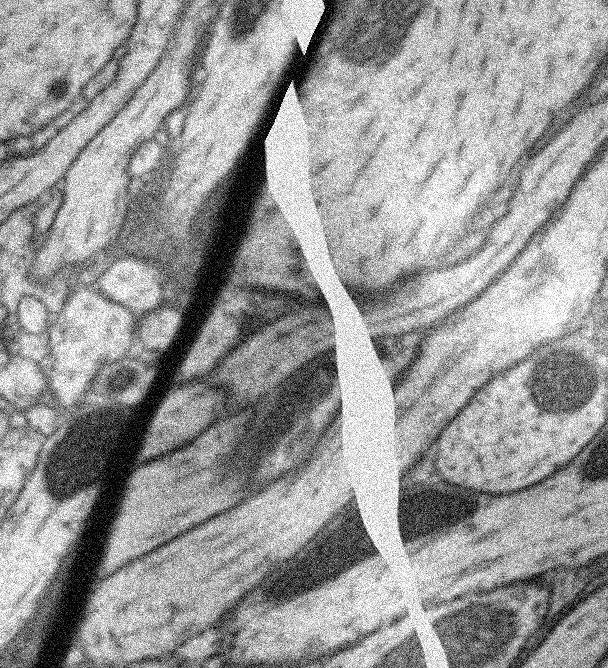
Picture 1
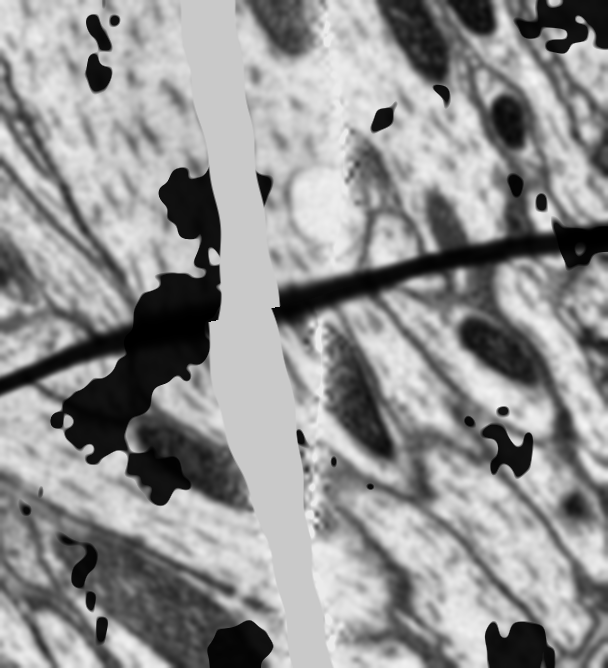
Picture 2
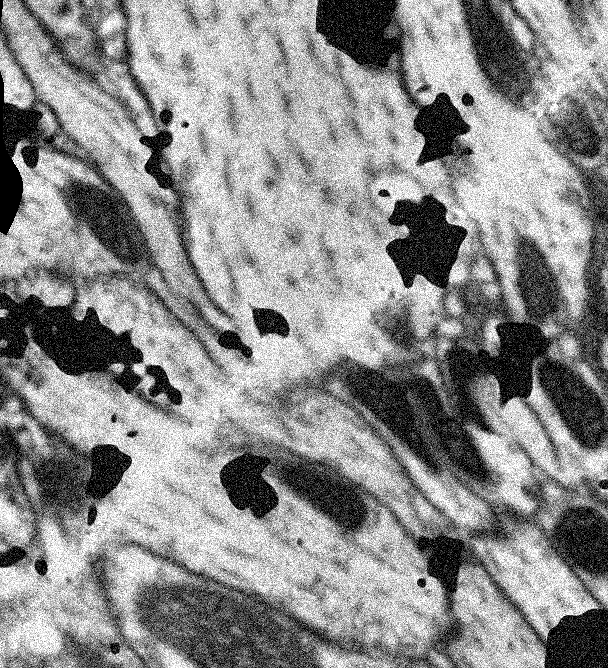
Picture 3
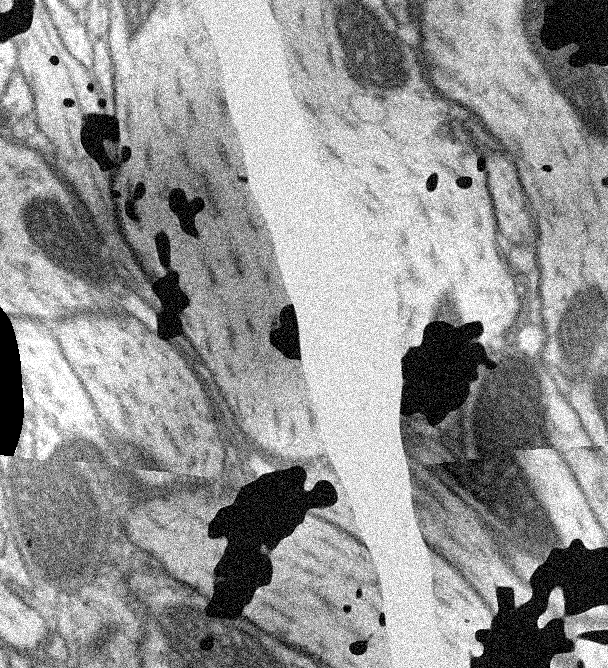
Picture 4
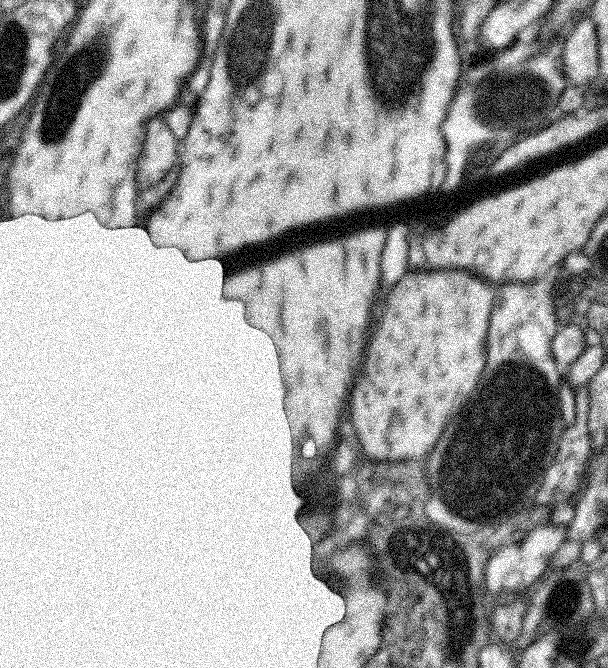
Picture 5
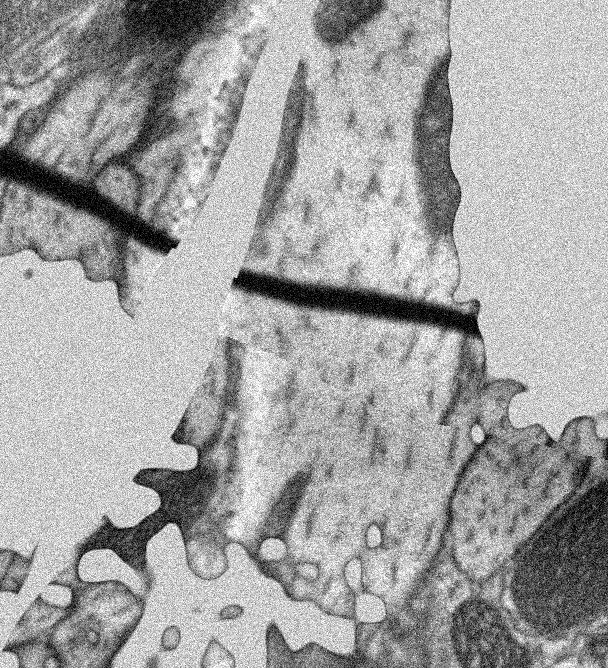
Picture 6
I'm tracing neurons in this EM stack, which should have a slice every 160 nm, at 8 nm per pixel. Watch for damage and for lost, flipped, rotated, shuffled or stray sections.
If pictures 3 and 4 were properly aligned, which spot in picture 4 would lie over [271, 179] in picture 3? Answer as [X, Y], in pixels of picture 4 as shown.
[231, 179]

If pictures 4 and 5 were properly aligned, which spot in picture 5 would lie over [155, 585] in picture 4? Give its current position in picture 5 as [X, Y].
[399, 519]

